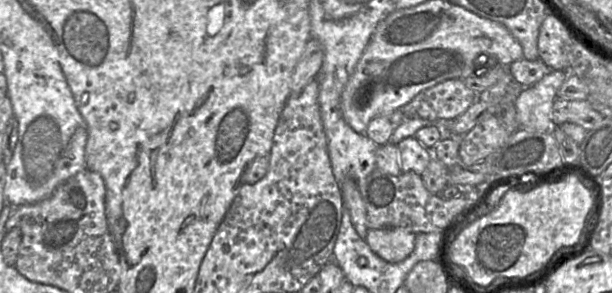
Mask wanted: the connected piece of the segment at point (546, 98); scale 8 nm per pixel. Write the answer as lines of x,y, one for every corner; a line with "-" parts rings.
552,70
532,86
520,91
514,102
520,128
553,134
553,130
559,127
551,120
553,103
569,74
569,71

